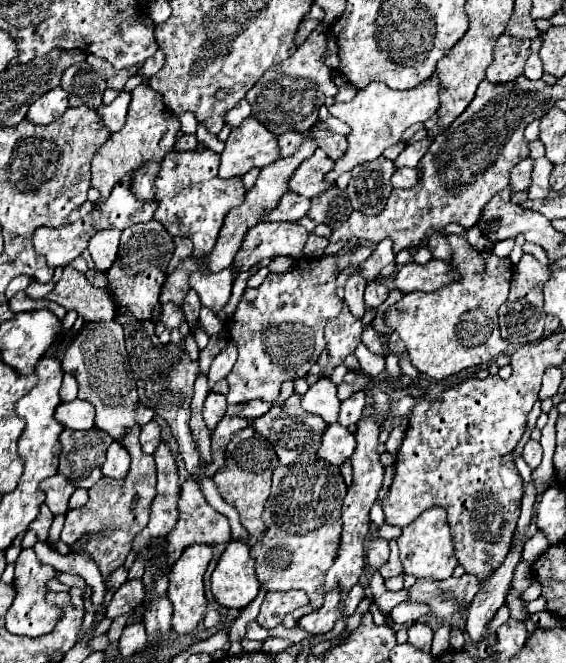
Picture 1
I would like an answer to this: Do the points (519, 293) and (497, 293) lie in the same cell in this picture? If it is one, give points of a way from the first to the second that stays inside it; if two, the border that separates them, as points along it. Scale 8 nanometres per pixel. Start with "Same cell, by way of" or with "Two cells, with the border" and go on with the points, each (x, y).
Two cells, with the border (510, 344), (506, 339), (503, 339), (503, 337), (501, 337), (497, 313), (498, 308), (500, 308), (500, 306), (507, 300), (514, 264)

